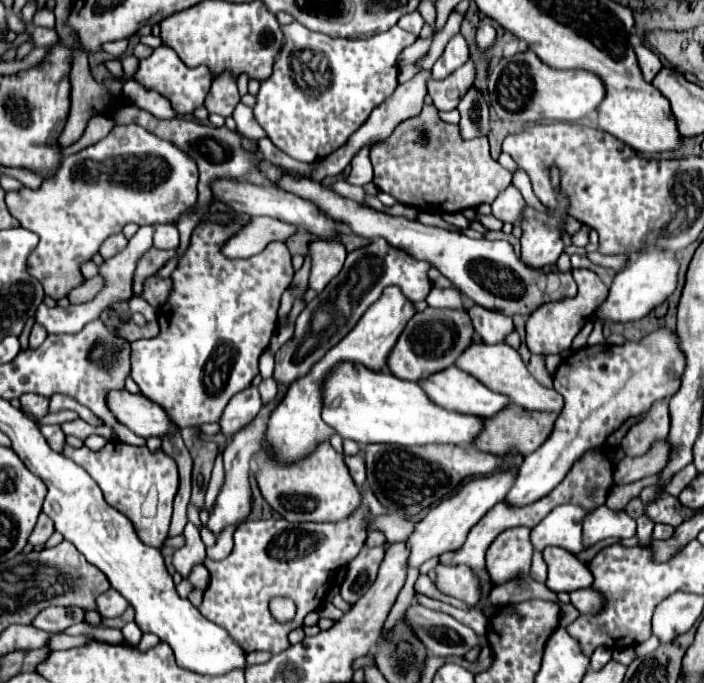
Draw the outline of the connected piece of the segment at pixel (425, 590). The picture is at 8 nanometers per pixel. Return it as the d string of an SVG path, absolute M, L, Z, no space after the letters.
M421 574L421 576L419 576L419 580L415 582L415 590L417 590L419 594L425 594L425 596L429 596L429 598L445 600L445 602L449 602L449 604L453 604L453 606L465 608L465 604L463 604L463 602L459 602L459 600L455 600L455 598L449 598L449 596L443 596L441 592L437 594L437 590L433 588L433 582L429 580L429 576L427 576L427 574Z

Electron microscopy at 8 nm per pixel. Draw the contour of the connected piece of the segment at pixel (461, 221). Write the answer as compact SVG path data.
M458 212L458 213L442 214L442 218L443 218L446 222L448 222L448 223L450 223L450 224L458 227L458 228L462 228L462 229L468 228L468 226L469 226L469 224L470 224L470 222L471 222L469 219L467 219L467 218L466 218L462 213L460 213L460 212Z

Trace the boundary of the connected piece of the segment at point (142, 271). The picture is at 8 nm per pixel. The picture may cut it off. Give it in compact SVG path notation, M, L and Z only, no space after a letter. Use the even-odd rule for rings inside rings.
M149 248L145 252L145 256L139 258L137 268L135 268L135 276L133 276L133 292L139 294L143 290L143 282L147 276L155 276L157 270L175 256L177 250L157 250L157 248Z

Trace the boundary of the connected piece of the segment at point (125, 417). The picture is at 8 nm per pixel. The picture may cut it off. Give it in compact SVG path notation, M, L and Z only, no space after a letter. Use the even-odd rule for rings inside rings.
M125 388L107 392L107 406L111 414L137 436L163 436L173 434L175 424L165 416L165 410L145 398L141 392L131 394Z

